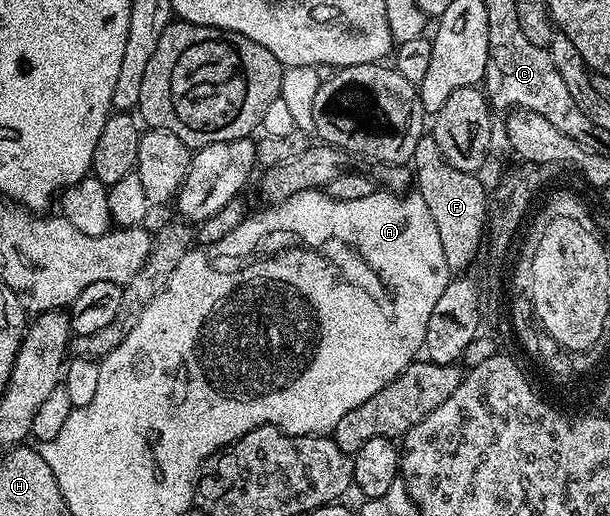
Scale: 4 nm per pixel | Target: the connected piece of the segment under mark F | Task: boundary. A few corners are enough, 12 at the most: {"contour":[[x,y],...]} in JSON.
{"contour":[[435,136],[416,141],[413,183],[437,225],[447,268],[485,243],[487,191],[449,165]]}

